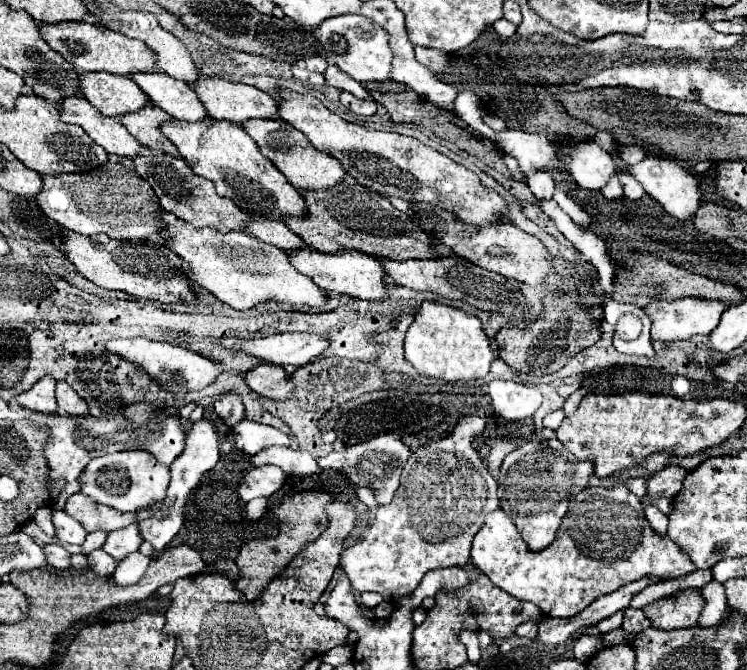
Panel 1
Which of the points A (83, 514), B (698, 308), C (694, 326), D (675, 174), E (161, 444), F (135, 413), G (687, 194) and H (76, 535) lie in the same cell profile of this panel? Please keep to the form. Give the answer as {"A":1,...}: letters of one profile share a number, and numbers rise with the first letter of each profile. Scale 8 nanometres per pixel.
{"A":1,"B":2,"C":2,"D":3,"E":4,"F":4,"G":3,"H":5}

